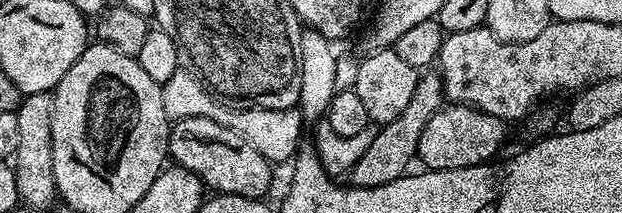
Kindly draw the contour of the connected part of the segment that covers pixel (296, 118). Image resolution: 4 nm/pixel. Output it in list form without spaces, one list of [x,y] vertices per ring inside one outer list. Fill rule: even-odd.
[[[179,69],[176,73],[172,73],[172,77],[168,77],[168,81],[161,84],[161,88],[164,113],[166,118],[171,121],[188,117],[208,117],[212,121],[240,133],[240,137],[244,137],[252,145],[256,145],[256,149],[260,149],[260,153],[264,153],[264,157],[274,165],[279,165],[278,163],[284,162],[285,159],[293,160],[299,150],[298,138],[301,137],[302,126],[304,126],[301,110],[281,111],[280,109],[260,109],[259,107],[235,109],[233,106],[223,105],[207,90],[202,80],[197,79],[188,69]]]

